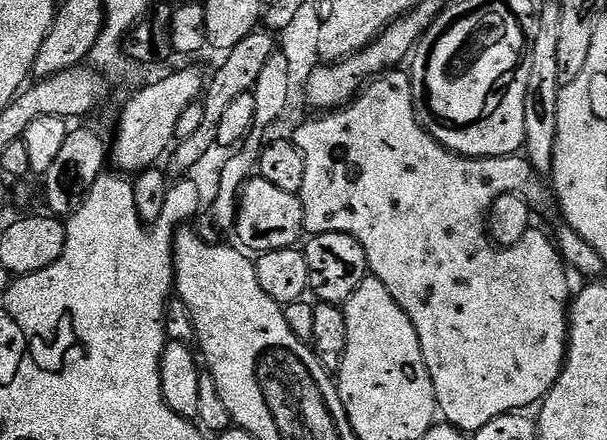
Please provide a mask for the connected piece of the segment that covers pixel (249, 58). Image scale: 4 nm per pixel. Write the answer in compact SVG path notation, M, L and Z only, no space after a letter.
M256 31L248 35L248 39L240 39L240 43L236 43L236 47L229 49L223 56L226 58L223 59L222 66L215 71L211 81L209 78L204 89L204 123L200 131L196 131L196 135L188 135L188 139L178 141L173 146L172 157L174 153L176 168L197 170L203 164L206 153L215 148L220 119L228 108L228 103L232 103L232 99L237 99L239 95L253 90L256 79L260 79L260 70L263 69L264 63L268 63L268 59L276 51L274 41L275 34L269 31Z

